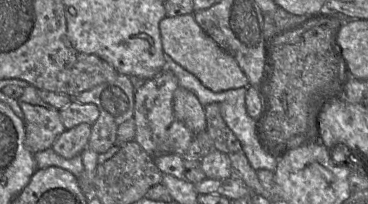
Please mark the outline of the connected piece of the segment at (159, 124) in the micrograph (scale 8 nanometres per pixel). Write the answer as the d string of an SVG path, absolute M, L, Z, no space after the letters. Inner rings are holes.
M163 70L153 78L146 80L134 94L135 137L137 142L150 156L166 154L183 156L195 135L179 121L173 111L173 93L179 87L176 76Z

